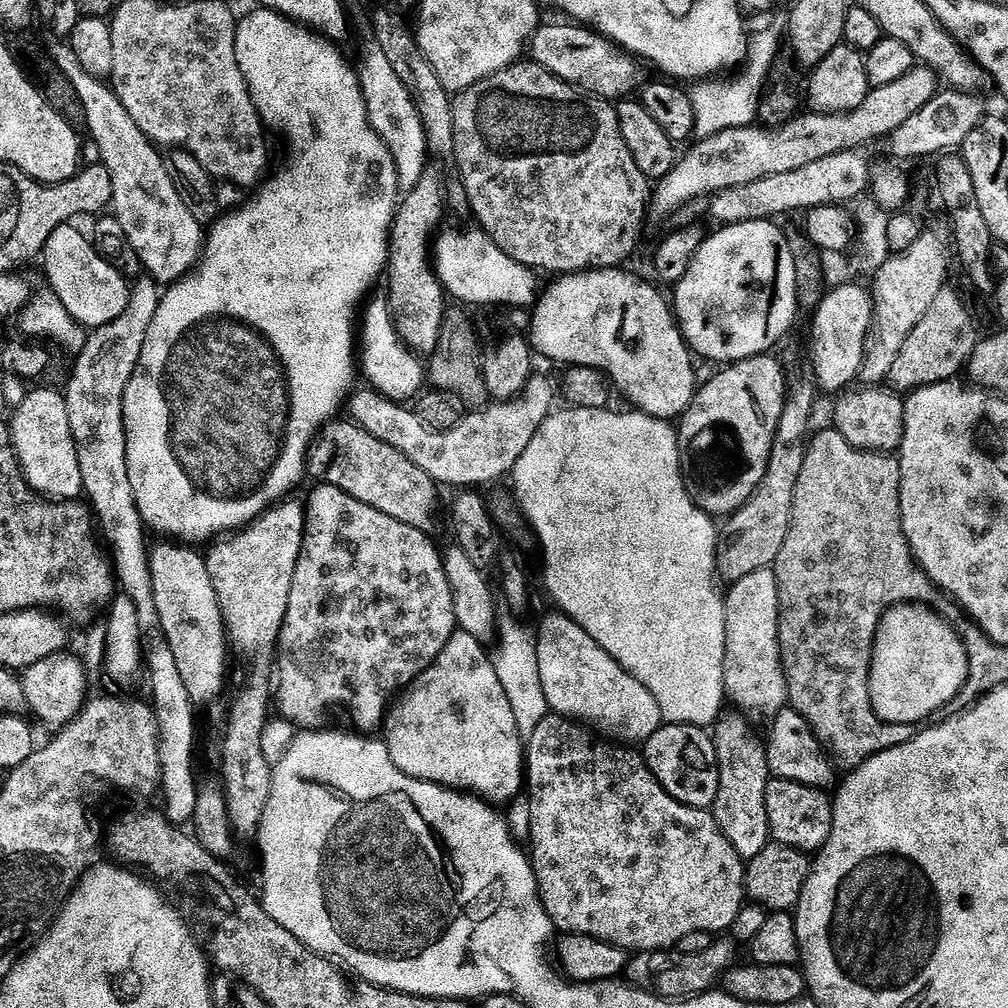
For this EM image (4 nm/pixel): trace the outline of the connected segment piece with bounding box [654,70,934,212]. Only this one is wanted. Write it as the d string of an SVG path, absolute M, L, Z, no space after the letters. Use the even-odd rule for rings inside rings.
M913 70L910 74L906 74L906 78L900 78L890 86L871 89L866 102L862 102L862 106L858 106L853 112L797 115L788 122L790 124L778 129L777 132L766 132L758 128L759 126L751 126L722 130L720 133L701 139L685 157L683 155L677 159L672 172L666 174L666 178L655 185L655 207L657 204L662 211L670 212L682 204L690 203L691 200L703 201L727 188L746 186L746 182L754 182L758 178L770 178L770 174L786 174L790 170L802 170L802 166L810 166L810 162L830 158L830 154L867 149L867 144L890 137L908 118L913 117L932 100L934 92L927 88L928 80L930 81L930 76L927 71Z

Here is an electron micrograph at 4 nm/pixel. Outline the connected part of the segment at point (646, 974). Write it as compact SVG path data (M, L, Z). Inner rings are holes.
M716 938L702 954L682 954L675 950L666 952L637 952L628 961L627 983L645 990L651 989L657 996L669 1002L687 1000L711 992L723 981L725 972L737 963L738 945L731 938Z

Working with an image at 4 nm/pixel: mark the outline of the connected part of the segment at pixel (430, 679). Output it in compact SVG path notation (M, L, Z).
M453 632L435 662L412 685L403 689L387 709L382 721L382 739L394 766L416 780L477 794L492 802L512 800L519 792L521 795L526 780L526 752L516 729L518 718L484 648L474 634Z

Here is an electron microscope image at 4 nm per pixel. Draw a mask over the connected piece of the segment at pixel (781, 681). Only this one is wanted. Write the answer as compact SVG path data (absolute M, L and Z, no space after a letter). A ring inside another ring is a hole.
M759 568L746 578L731 581L732 588L723 597L724 629L724 694L729 705L733 704L748 716L777 716L788 704L788 679L784 676L784 664L780 661L780 599L778 582L772 568Z

